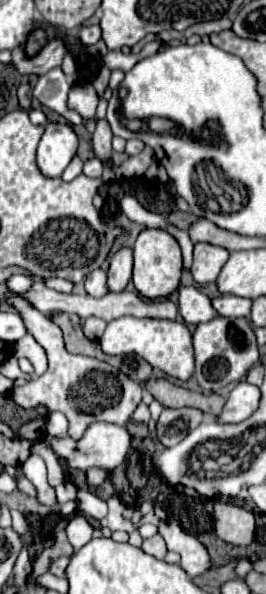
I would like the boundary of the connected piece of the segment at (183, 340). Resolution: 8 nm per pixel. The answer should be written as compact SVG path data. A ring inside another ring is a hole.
M119 317L107 323L103 337L99 339L103 351L107 355L125 355L137 353L153 367L161 369L169 377L177 377L187 381L193 375L193 345L191 333L183 321L167 321L167 319L137 319L137 317Z

